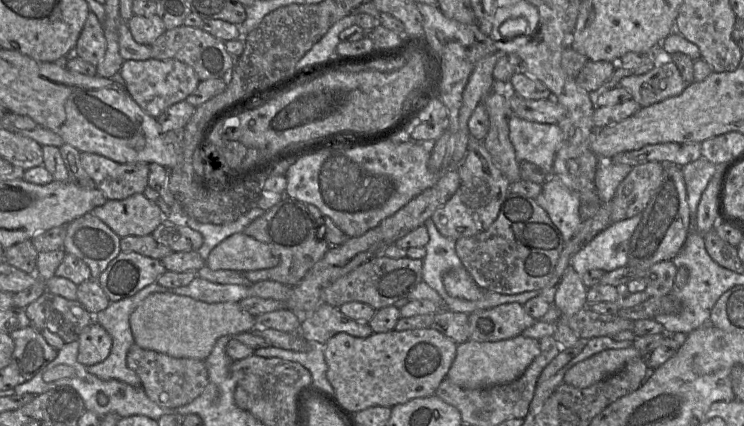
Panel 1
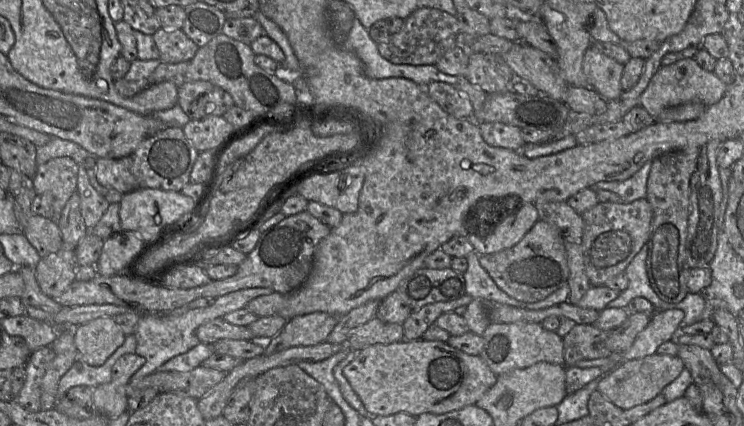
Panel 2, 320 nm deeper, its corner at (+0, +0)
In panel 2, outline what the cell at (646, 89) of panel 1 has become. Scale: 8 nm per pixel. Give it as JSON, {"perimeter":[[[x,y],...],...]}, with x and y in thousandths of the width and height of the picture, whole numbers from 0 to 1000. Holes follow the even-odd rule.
{"perimeter":[[[919,136],[899,153],[887,155],[859,232],[863,249],[879,277],[894,254],[925,239],[954,249],[973,223],[977,200],[958,167],[945,162],[933,136]]]}

